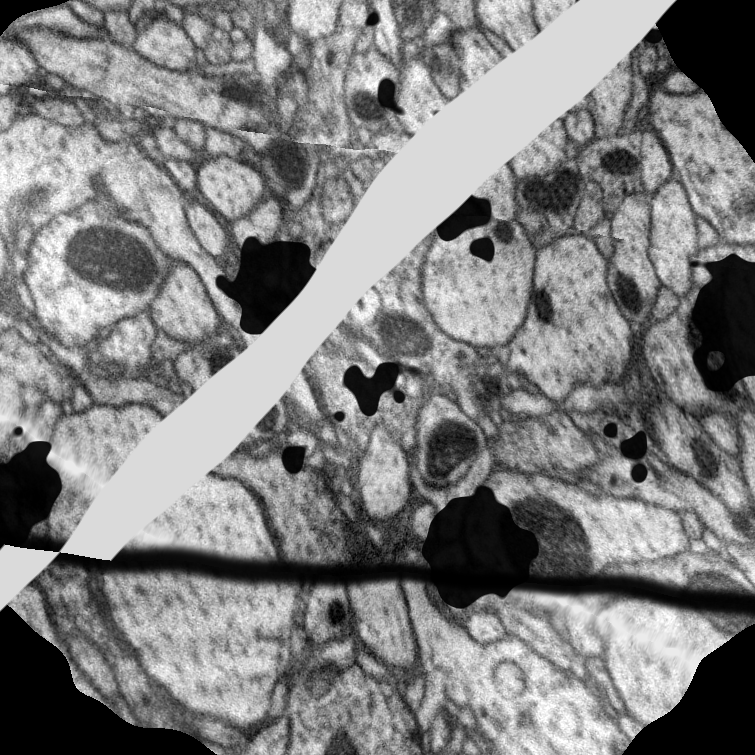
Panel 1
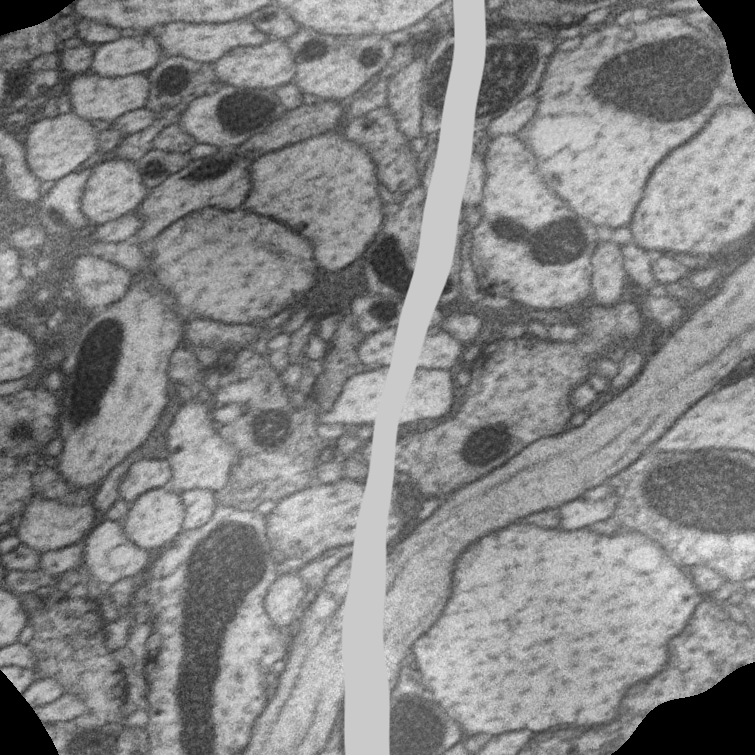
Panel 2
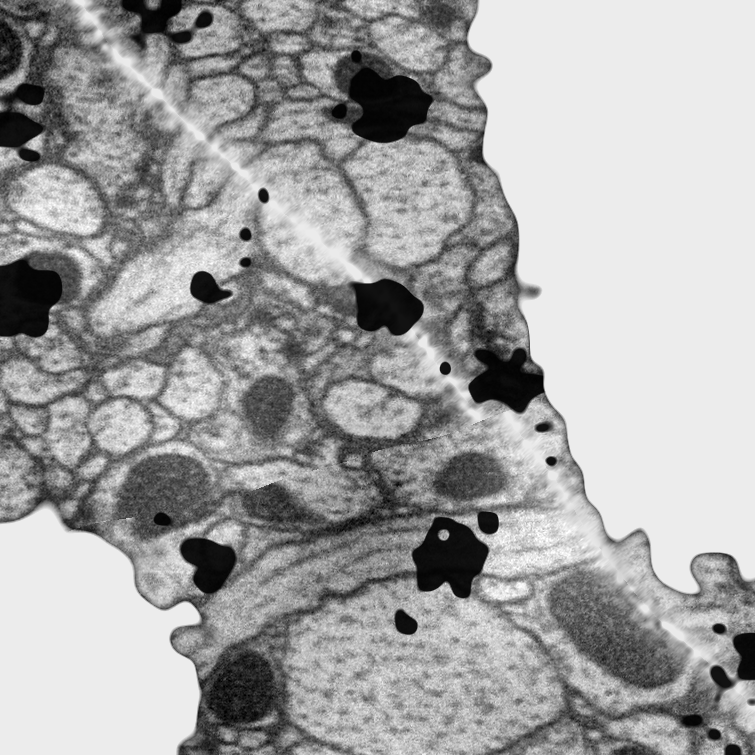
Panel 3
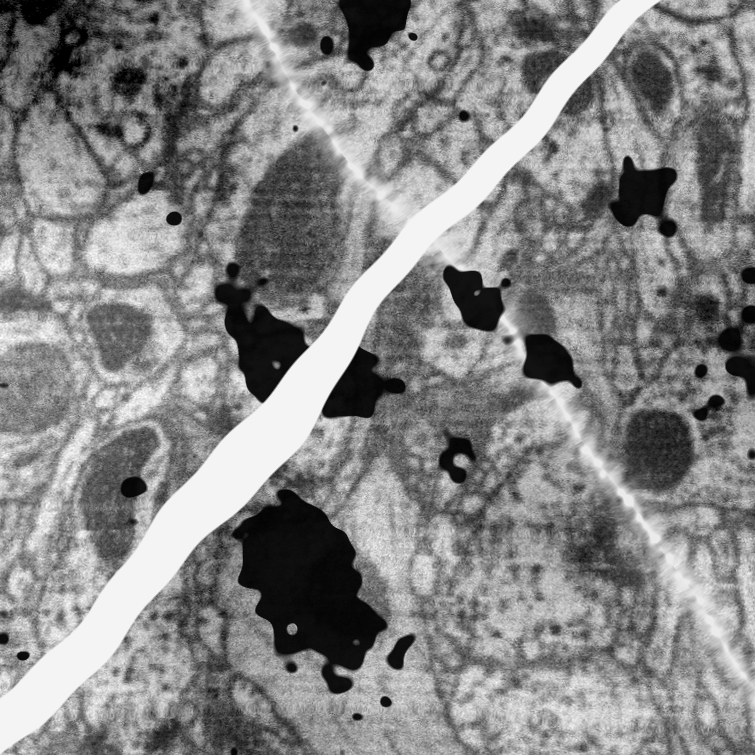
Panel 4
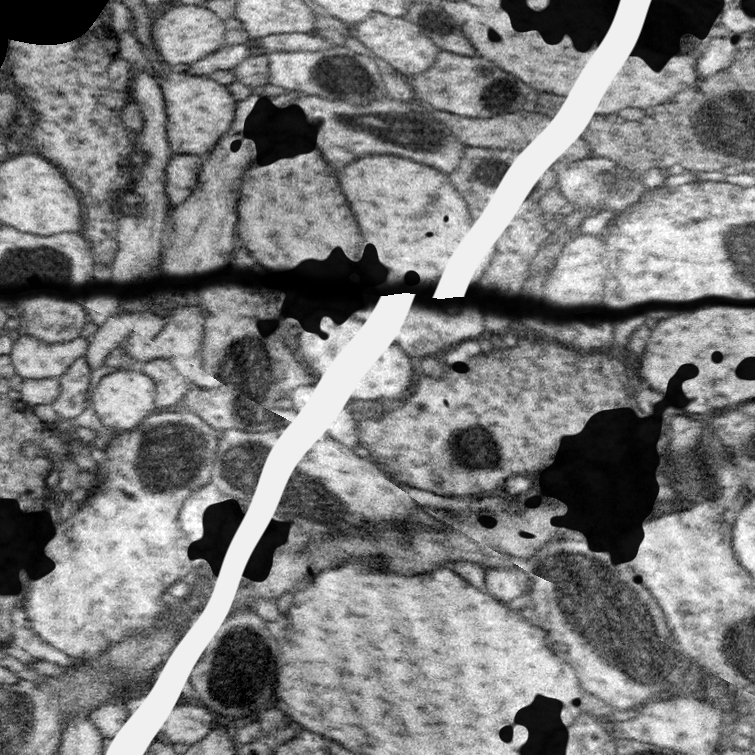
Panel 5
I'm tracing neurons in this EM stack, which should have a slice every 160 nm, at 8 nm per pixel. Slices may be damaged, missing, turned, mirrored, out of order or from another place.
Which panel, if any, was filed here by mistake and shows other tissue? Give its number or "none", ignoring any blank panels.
4

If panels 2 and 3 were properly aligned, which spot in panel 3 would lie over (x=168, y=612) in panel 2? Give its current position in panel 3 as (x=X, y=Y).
(x=92, y=508)

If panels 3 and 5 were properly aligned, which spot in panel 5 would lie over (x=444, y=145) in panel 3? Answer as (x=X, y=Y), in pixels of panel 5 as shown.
(x=438, y=163)

